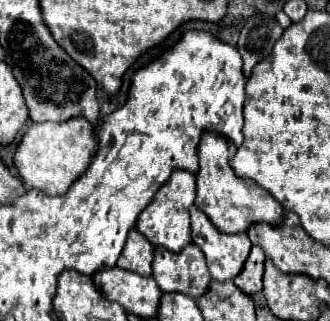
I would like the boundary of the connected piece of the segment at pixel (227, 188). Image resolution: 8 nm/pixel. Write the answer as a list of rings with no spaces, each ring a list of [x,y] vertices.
[[[204,132],[198,146],[200,172],[196,176],[196,184],[198,184],[196,206],[204,210],[210,222],[224,234],[244,234],[256,222],[280,226],[284,218],[282,206],[274,202],[272,194],[266,194],[266,190],[262,190],[260,186],[254,186],[254,182],[246,182],[244,178],[238,178],[234,174],[230,166],[230,160],[234,154],[236,154],[236,146],[228,138],[214,132]]]

